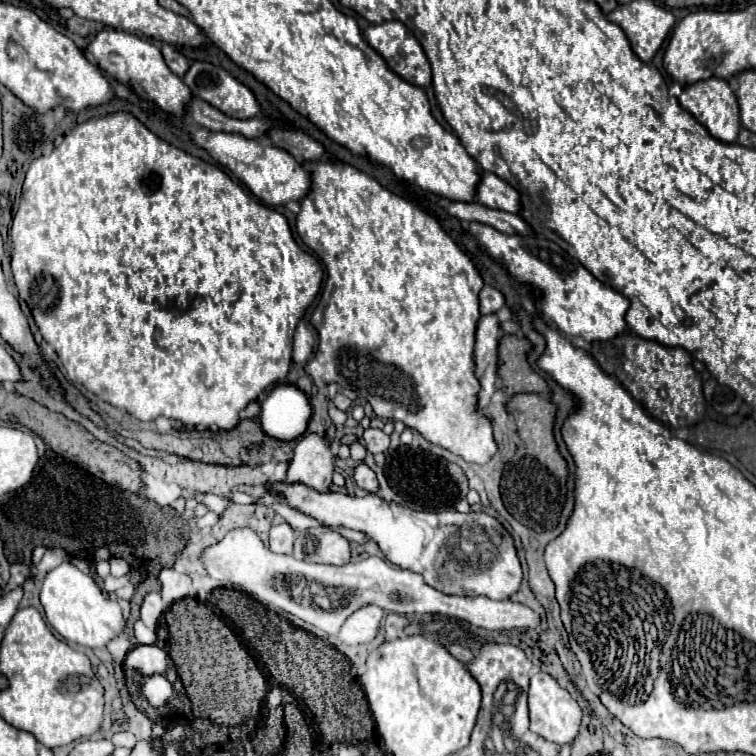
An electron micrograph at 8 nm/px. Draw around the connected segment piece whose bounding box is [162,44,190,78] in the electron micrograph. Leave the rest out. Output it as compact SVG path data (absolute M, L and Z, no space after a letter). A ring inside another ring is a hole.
M162 44L162 54L164 54L164 60L166 60L168 68L170 68L174 74L178 74L178 76L182 78L184 72L188 72L190 60L188 60L184 54L180 54L176 48L172 48L170 44Z

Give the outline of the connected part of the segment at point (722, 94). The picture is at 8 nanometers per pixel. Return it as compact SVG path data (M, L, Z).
M708 78L708 80L700 80L696 84L684 86L682 94L678 96L678 102L684 110L688 110L702 126L706 126L706 130L720 142L736 142L738 130L740 130L740 112L738 112L738 102L736 96L732 92L732 88L728 86L726 80L720 78Z

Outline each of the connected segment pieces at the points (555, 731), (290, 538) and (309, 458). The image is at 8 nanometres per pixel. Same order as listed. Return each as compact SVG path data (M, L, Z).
M536 672L530 678L530 692L528 692L528 708L530 708L530 730L542 736L548 742L554 744L570 744L578 736L580 728L580 718L582 718L582 708L578 702L558 686L558 682L546 674L546 672Z
M286 522L272 526L270 530L270 550L272 552L292 554L292 544L294 544L294 530Z
M306 434L294 448L286 482L302 482L320 492L332 484L334 454L322 434Z

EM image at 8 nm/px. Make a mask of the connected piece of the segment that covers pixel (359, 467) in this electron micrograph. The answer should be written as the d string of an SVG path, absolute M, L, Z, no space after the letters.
M358 462L358 464L356 464L352 478L356 480L356 486L358 486L358 488L362 488L362 490L366 490L366 492L370 492L370 494L378 494L378 490L380 490L378 478L376 478L376 474L374 474L364 462Z

